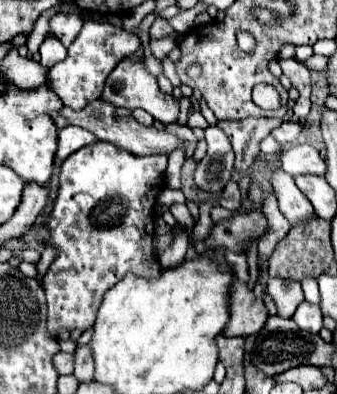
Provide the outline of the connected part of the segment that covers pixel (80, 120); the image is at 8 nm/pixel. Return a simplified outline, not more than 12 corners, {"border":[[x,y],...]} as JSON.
{"border":[[97,99],[51,113],[57,129],[77,125],[133,155],[171,153],[175,135],[117,117]]}

